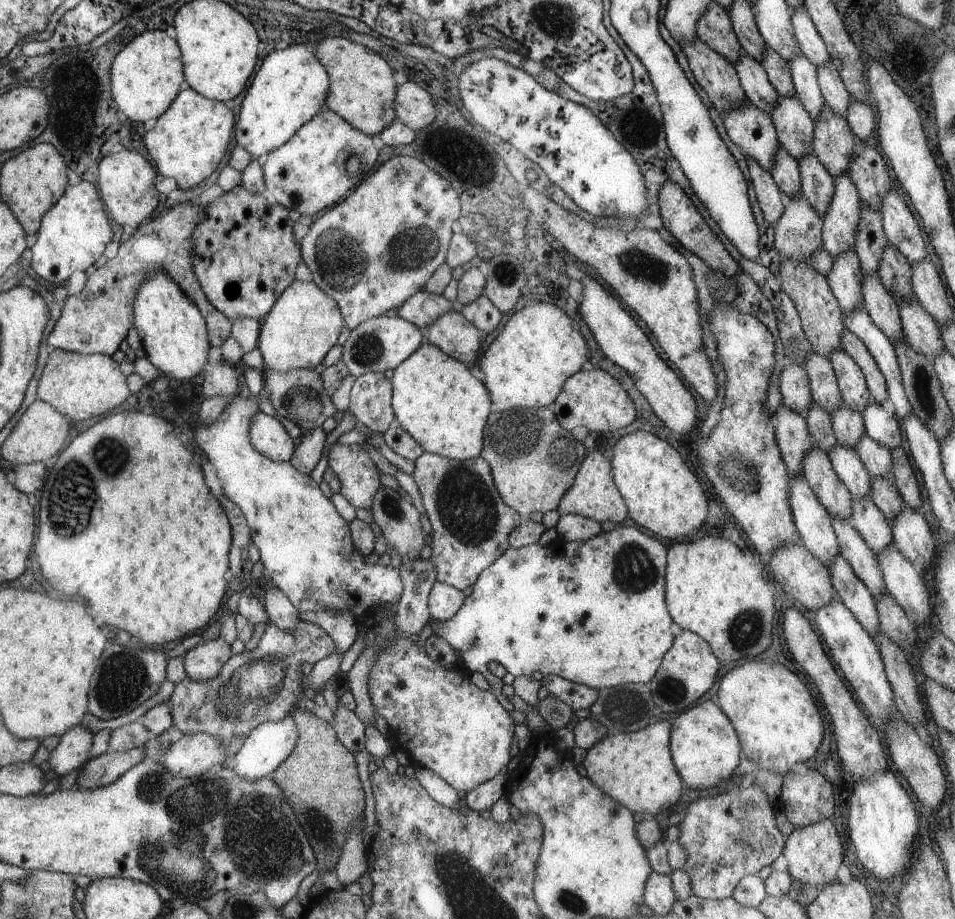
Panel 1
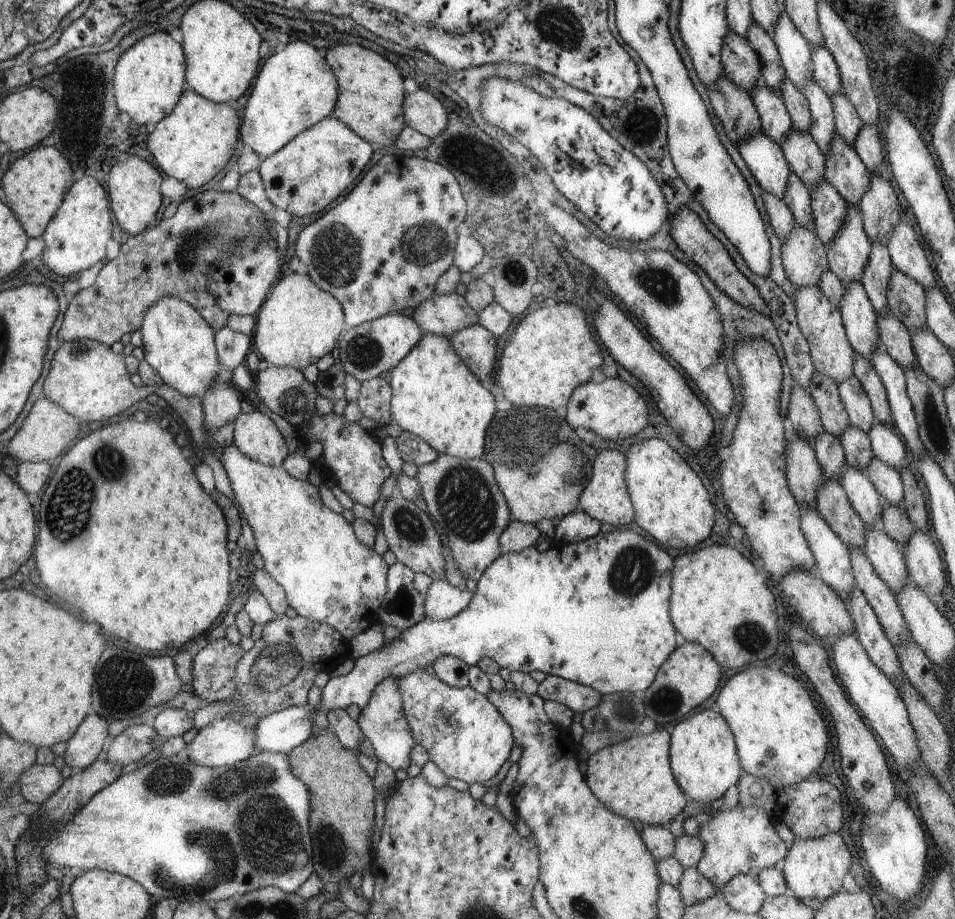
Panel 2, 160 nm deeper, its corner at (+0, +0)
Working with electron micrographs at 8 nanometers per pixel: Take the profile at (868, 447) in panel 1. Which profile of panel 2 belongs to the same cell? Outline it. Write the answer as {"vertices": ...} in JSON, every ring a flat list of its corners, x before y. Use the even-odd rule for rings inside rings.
{"vertices":[[873,457,864,473,872,481,883,503,902,505,904,496,903,482,901,474,895,468]]}

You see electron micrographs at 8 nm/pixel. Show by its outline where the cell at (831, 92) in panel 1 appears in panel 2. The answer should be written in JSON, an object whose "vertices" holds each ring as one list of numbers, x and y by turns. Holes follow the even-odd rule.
{"vertices":[[843,92,830,98,835,116,835,132,844,139,845,143,848,143,853,148,858,133,863,127,863,122]]}

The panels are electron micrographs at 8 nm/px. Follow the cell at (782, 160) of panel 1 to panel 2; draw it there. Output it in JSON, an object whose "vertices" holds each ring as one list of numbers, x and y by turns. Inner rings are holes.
{"vertices":[[792,172,783,201,793,214,795,224,798,227,813,230,814,215,811,207,810,190]]}

